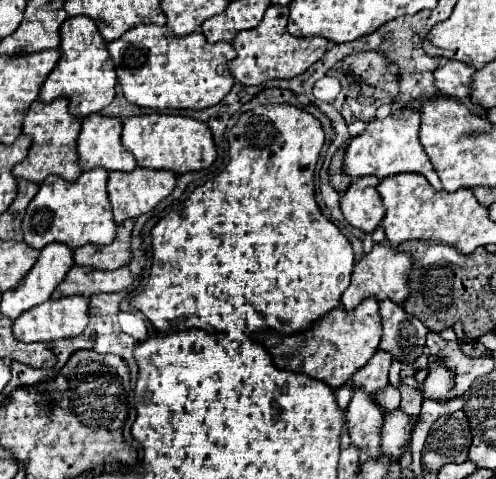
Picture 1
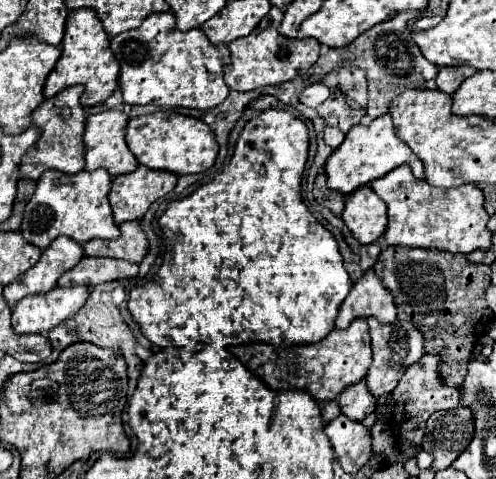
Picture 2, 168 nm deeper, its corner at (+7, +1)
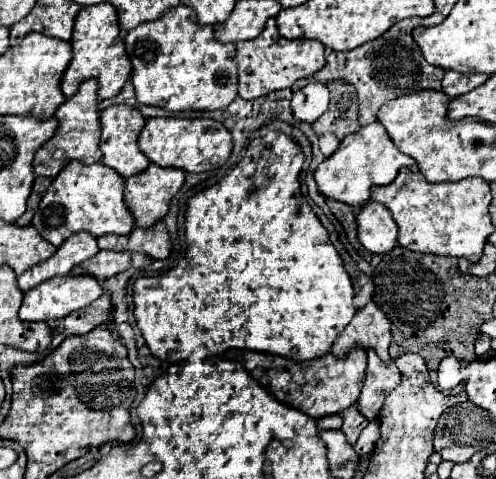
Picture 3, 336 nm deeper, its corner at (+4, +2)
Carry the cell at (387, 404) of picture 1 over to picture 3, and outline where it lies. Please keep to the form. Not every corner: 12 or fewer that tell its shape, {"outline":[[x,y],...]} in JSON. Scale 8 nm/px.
{"outline":[[378,421],[362,429],[356,447],[360,457],[374,449],[380,437]]}

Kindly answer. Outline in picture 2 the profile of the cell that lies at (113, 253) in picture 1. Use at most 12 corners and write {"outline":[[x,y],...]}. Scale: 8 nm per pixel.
{"outline":[[139,220],[123,222],[117,240],[89,240],[85,256],[141,262],[147,238]]}

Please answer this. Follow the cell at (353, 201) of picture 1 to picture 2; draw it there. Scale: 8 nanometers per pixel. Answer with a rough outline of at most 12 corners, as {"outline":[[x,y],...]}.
{"outline":[[371,186],[345,200],[341,214],[359,244],[387,226],[387,206]]}

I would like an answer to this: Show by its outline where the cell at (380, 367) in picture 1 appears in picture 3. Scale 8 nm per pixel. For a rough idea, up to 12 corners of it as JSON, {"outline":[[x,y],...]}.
{"outline":[[356,405],[344,409],[342,433],[354,445],[360,431],[368,425]]}

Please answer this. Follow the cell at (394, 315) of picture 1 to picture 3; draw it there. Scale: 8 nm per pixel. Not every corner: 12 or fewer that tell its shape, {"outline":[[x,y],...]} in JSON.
{"outline":[[368,349],[366,379],[356,409],[368,421],[400,383],[394,363],[384,367]]}

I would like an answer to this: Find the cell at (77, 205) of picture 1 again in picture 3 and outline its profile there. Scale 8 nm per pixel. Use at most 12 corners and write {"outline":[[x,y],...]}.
{"outline":[[72,161],[32,219],[60,247],[72,233],[128,235],[122,175]]}

